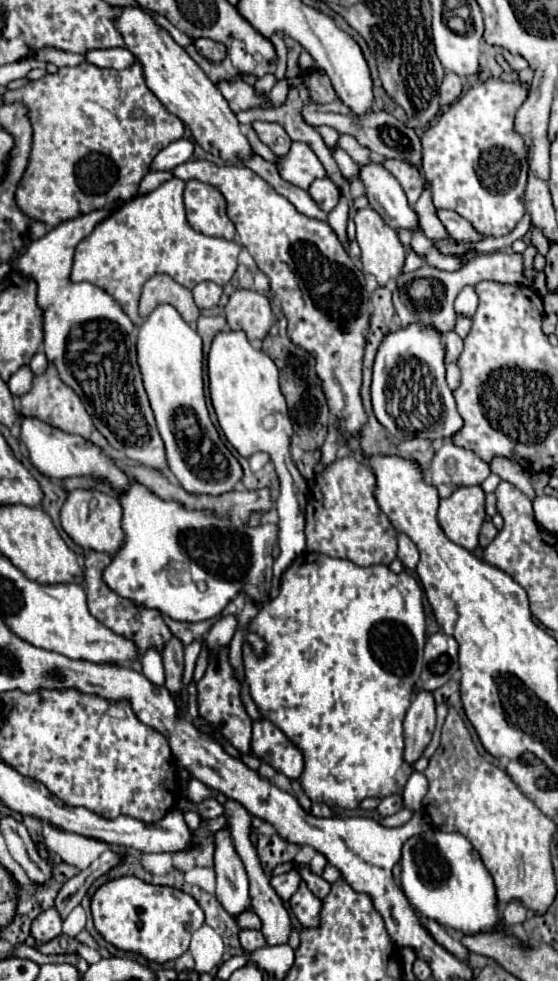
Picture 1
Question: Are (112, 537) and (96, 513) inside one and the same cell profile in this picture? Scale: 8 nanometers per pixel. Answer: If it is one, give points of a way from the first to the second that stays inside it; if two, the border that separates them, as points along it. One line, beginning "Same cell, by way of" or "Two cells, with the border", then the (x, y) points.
Same cell, by way of (108, 516)

